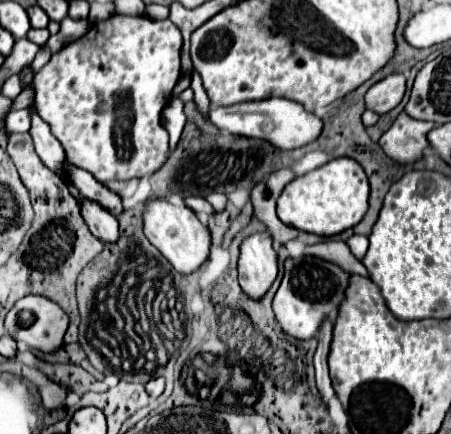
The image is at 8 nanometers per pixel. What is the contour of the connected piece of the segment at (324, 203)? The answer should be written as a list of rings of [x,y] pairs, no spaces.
[[[340,157],[306,173],[304,177],[290,181],[278,199],[278,215],[290,227],[320,237],[332,237],[364,219],[368,211],[368,197],[370,183],[360,163],[350,157]]]

